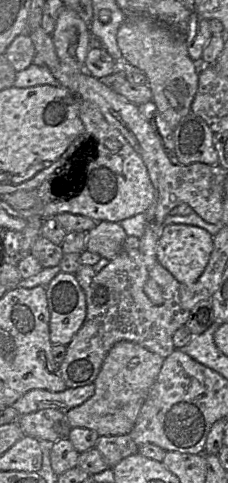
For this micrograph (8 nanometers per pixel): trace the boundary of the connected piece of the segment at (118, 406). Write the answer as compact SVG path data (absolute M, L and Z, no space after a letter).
M131 342L116 343L107 354L94 382L95 393L66 413L71 428L88 428L99 436L128 435L133 429L149 391L163 366L164 358Z

